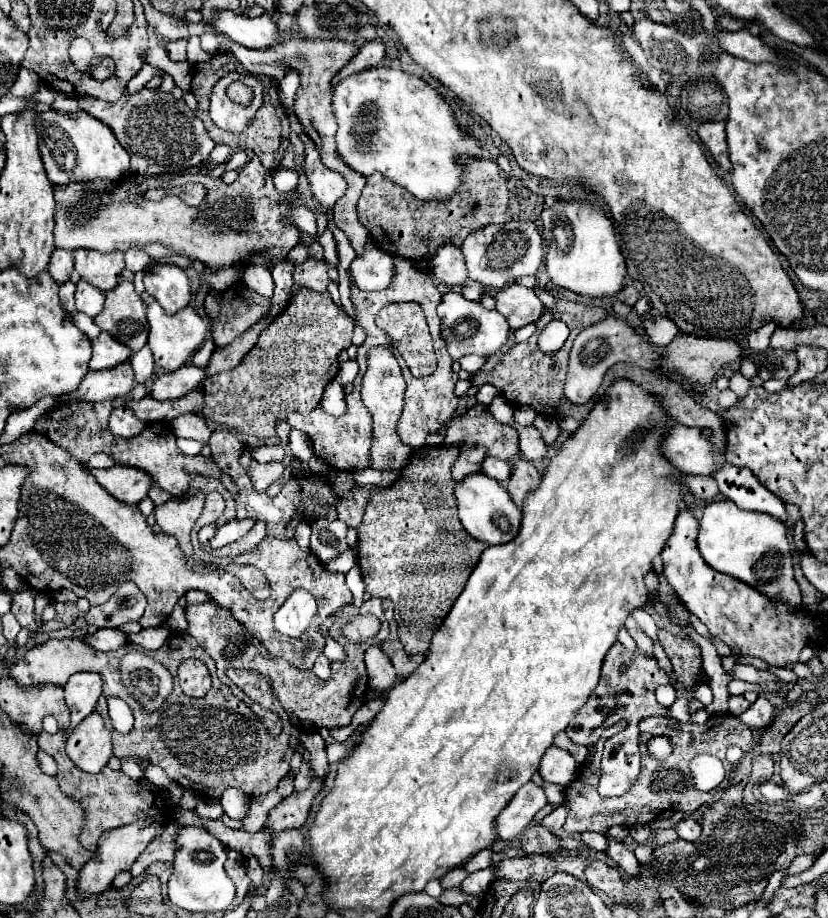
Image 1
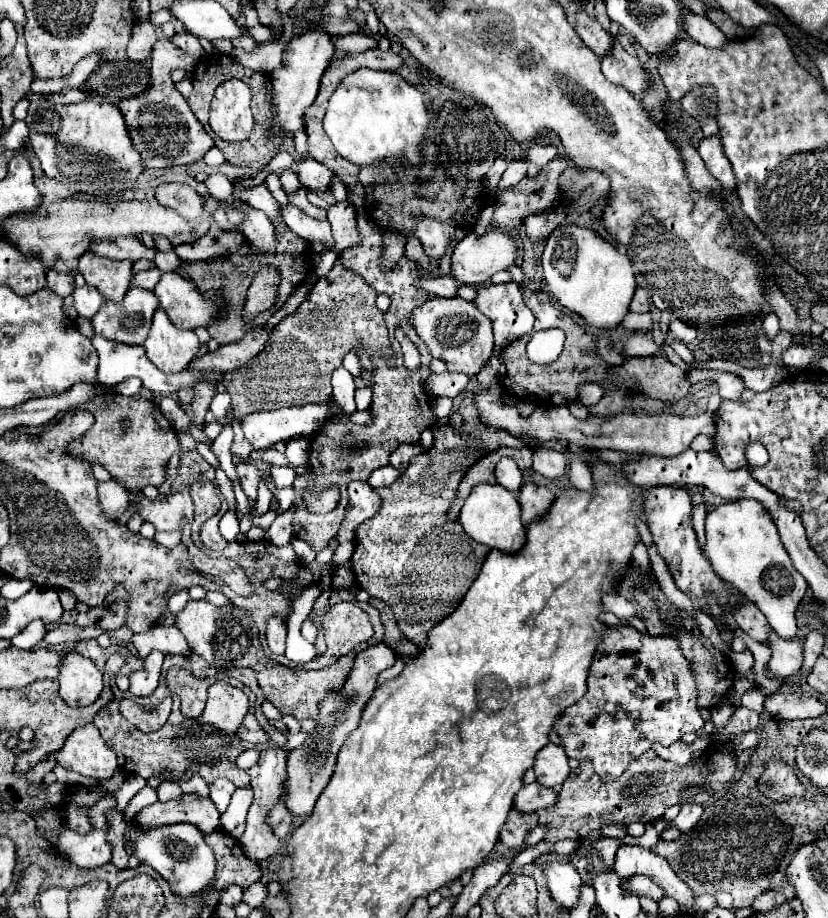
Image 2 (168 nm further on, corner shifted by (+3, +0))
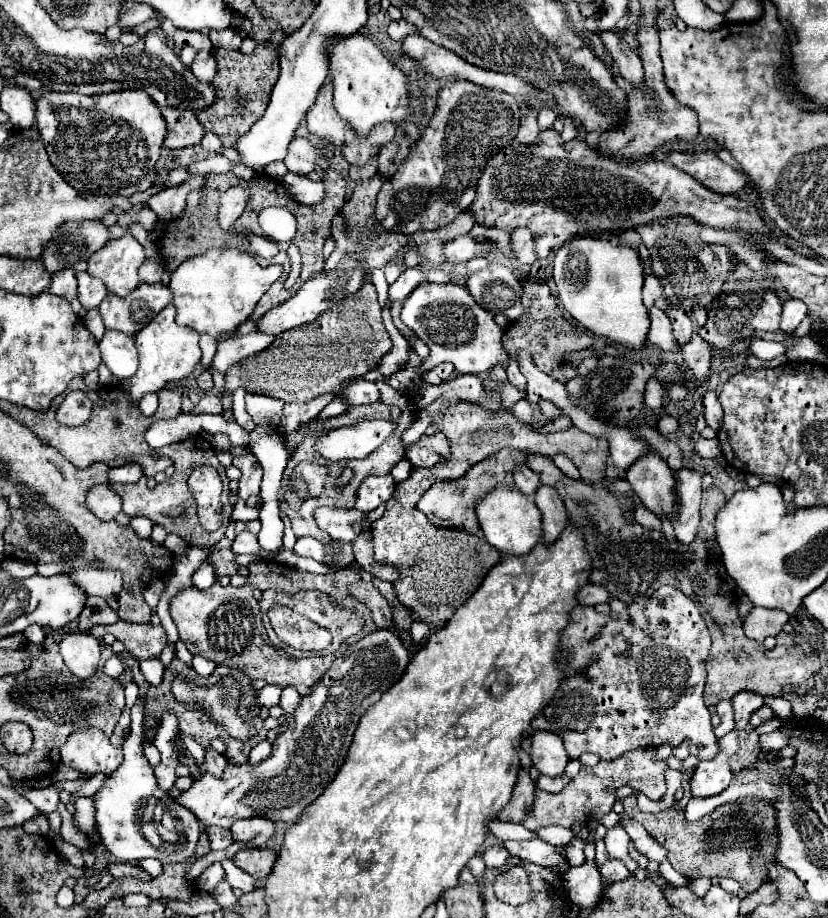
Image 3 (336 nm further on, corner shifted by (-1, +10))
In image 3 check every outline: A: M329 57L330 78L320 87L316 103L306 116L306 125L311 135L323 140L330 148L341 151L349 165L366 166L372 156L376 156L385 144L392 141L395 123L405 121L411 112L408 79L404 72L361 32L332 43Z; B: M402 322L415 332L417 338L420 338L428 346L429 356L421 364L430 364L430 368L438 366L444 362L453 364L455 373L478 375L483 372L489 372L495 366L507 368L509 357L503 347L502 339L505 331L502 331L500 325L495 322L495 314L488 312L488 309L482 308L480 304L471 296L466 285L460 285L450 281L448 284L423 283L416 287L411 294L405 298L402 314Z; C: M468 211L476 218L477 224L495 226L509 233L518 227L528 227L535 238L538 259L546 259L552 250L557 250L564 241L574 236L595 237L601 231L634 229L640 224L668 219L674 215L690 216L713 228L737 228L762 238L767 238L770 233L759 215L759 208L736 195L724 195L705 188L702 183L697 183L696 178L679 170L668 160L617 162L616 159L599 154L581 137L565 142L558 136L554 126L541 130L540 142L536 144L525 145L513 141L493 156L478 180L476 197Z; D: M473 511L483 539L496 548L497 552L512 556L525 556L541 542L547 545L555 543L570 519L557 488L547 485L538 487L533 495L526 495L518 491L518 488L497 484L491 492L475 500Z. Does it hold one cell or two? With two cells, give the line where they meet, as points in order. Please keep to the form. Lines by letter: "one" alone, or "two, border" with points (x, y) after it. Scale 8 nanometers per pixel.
A: two, border (329, 79), (332, 85), (333, 108), (358, 138), (367, 138), (380, 122), (394, 123)
B: one
C: one
D: two, border (533, 495), (533, 502), (540, 513), (542, 541)

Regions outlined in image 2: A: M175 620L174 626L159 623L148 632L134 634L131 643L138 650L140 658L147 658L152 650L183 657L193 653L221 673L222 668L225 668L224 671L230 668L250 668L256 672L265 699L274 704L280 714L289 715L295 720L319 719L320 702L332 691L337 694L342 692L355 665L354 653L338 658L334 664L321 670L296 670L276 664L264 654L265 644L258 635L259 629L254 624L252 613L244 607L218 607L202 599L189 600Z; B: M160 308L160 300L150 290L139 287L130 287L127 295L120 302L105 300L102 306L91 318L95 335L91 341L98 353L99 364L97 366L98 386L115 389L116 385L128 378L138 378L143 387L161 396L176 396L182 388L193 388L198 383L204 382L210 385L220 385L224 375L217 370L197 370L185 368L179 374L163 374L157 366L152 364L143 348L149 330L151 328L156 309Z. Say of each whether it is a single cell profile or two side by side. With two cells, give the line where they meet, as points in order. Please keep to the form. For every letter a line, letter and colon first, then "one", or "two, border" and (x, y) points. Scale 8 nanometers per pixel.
A: two, border (175, 625), (185, 639), (191, 652)
B: two, border (95, 335), (102, 335), (122, 343), (142, 345)

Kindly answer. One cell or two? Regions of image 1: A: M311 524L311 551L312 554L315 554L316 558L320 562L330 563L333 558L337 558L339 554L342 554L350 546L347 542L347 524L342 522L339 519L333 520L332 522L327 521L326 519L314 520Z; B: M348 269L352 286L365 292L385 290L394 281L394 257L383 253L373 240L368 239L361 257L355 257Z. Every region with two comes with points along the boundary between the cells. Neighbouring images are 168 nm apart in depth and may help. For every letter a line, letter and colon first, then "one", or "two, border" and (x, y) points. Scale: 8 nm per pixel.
A: one
B: one

